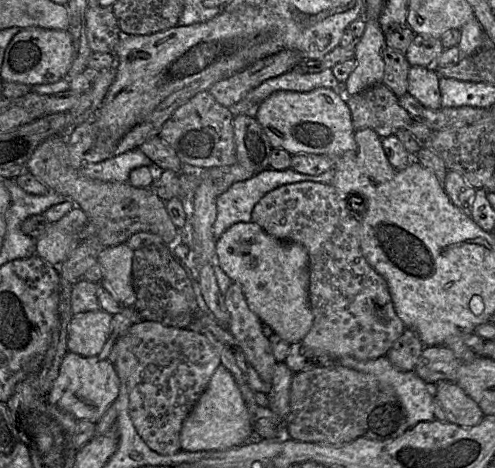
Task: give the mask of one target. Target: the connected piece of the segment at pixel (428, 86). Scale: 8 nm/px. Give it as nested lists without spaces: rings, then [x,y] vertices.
[[[410,66],[407,93],[425,109],[439,109],[441,108],[439,80],[440,77],[433,67]]]

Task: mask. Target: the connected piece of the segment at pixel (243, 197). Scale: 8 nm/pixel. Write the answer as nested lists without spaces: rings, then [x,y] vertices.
[[[268,168],[267,170],[254,175],[252,178],[234,183],[227,191],[217,197],[217,215],[215,223],[213,225],[213,234],[215,240],[218,240],[221,235],[233,224],[236,224],[238,222],[251,222],[251,216],[254,206],[263,196],[265,196],[268,192],[274,190],[275,188],[278,188],[285,184],[298,183],[303,181],[331,184],[333,178],[333,168],[318,176],[298,173],[291,168],[281,171]]]

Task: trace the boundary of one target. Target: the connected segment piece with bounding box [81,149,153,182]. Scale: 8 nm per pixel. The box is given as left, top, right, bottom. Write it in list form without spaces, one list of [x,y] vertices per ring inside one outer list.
[[[136,149],[99,163],[89,164],[81,172],[94,180],[128,182],[132,170],[151,165],[153,162],[142,151]]]

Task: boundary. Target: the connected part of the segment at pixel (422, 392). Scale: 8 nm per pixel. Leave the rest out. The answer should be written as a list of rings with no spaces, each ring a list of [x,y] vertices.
[[[334,356],[344,367],[370,374],[389,384],[397,394],[406,415],[408,429],[419,422],[435,420],[433,412],[434,393],[413,371],[401,371],[394,367],[387,356],[370,360],[357,360],[350,356]]]

